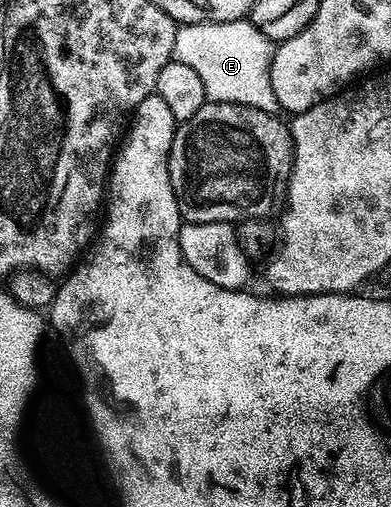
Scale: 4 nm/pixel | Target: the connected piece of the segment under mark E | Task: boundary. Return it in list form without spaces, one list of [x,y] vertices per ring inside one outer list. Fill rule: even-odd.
[[[236,19],[230,23],[186,23],[175,33],[173,59],[191,65],[203,81],[206,100],[238,103],[276,112],[277,98],[271,89],[271,61],[274,44],[252,21]]]

